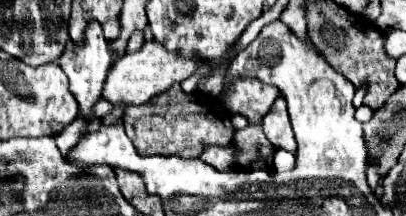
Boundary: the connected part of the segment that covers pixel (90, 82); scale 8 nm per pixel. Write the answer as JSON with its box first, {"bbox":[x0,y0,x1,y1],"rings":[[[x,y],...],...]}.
{"bbox":[59,22,111,134],"rings":[[[91,22],[89,24],[89,28],[85,30],[85,44],[83,46],[71,44],[71,48],[65,50],[65,54],[59,58],[59,66],[65,70],[65,74],[69,78],[71,94],[75,96],[75,100],[79,104],[79,114],[83,116],[83,120],[87,120],[87,134],[89,132],[97,132],[99,126],[101,126],[101,118],[95,116],[93,106],[101,98],[103,82],[105,82],[107,72],[111,68],[111,54],[109,54],[109,48],[107,48],[107,42],[103,38],[99,22]]]}

